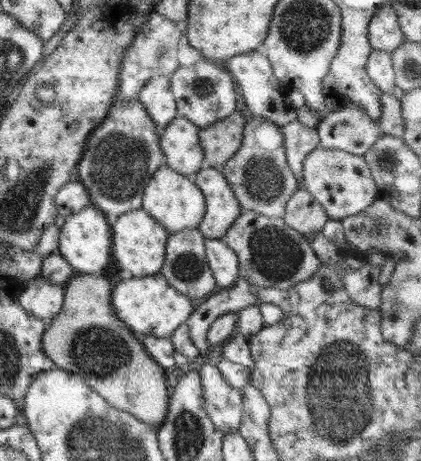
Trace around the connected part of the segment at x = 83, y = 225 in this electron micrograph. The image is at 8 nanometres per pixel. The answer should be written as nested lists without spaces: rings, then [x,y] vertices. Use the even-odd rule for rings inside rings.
[[[91,205],[78,214],[65,217],[64,225],[59,229],[60,253],[76,273],[84,275],[101,274],[110,262],[112,248],[112,232],[106,223],[102,211]]]

